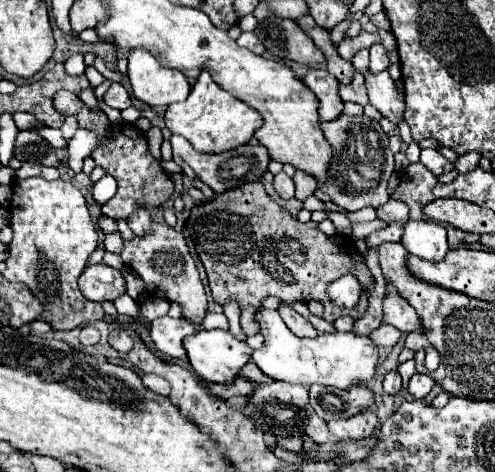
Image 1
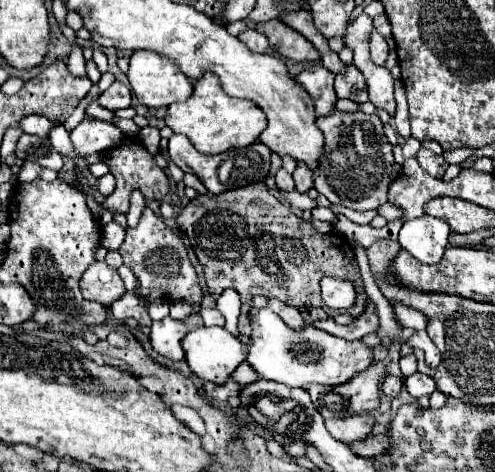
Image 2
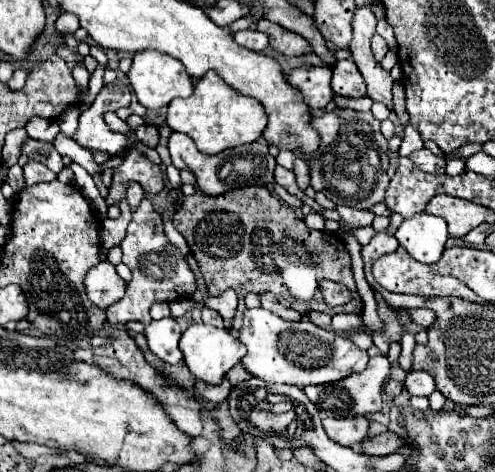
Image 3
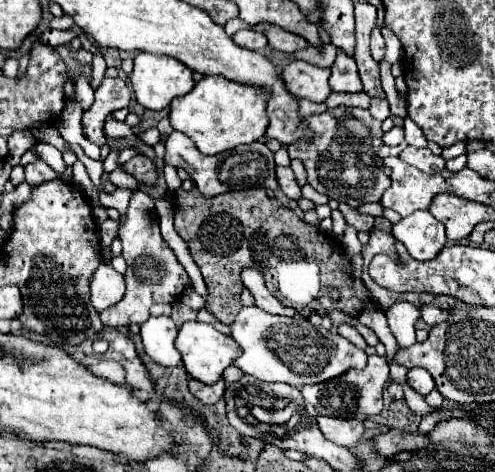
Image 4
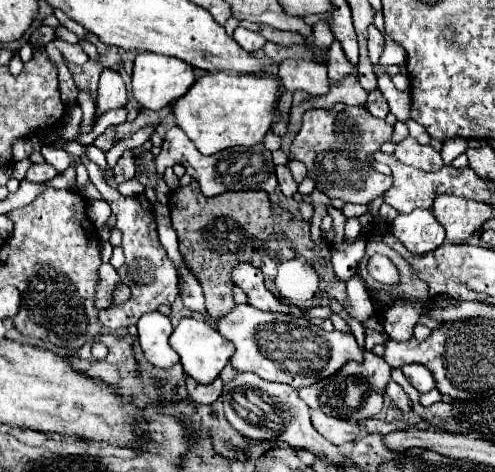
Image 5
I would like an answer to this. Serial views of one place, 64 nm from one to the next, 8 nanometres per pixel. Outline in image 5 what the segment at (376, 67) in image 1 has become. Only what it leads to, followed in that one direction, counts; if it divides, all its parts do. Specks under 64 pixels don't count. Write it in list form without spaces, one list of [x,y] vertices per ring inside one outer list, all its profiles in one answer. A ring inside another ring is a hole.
[[[370,26],[368,28],[370,36],[368,36],[368,50],[370,50],[370,62],[372,64],[378,64],[378,58],[384,50],[384,38],[382,38],[382,32],[376,28],[376,26]]]

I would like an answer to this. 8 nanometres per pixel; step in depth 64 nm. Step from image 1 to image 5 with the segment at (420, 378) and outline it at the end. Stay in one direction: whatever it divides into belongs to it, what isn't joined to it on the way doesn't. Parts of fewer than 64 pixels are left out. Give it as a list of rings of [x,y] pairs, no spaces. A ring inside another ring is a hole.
[[[410,364],[404,366],[404,376],[408,378],[408,382],[418,390],[418,392],[430,392],[434,388],[434,376],[430,374],[428,368],[420,366],[420,364]]]

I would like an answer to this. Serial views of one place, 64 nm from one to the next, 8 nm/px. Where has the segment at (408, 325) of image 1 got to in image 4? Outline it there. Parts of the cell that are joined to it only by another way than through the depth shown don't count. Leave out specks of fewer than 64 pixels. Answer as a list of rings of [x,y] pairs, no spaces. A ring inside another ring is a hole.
[[[422,306],[420,308],[420,318],[428,324],[428,326],[434,326],[434,324],[440,324],[448,318],[448,312],[444,310],[438,310],[436,306]]]

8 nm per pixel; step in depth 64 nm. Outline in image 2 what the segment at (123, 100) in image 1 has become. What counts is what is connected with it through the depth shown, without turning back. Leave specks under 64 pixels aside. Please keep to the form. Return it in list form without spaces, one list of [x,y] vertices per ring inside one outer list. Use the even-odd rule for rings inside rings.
[[[114,82],[100,98],[98,98],[98,102],[100,102],[100,106],[104,106],[104,108],[110,108],[110,110],[120,110],[120,108],[128,108],[130,106],[130,100],[132,100],[132,96],[130,96],[130,88],[128,86],[124,86],[122,82]]]

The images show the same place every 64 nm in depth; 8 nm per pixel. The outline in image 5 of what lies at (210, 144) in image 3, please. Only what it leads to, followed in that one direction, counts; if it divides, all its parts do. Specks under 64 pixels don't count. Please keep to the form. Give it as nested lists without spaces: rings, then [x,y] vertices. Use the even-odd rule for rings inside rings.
[[[204,74],[172,106],[176,126],[196,144],[202,154],[216,154],[232,146],[260,144],[272,124],[272,108],[280,94],[280,82],[272,74]]]

